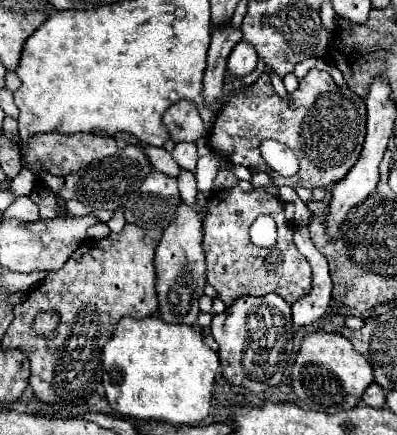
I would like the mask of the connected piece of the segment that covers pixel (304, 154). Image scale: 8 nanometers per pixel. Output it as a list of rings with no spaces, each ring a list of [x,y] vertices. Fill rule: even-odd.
[[[311,69],[307,77],[299,81],[299,89],[289,95],[289,99],[279,97],[269,81],[269,73],[263,73],[251,87],[235,91],[229,97],[227,105],[217,113],[209,141],[225,159],[269,173],[275,185],[301,185],[315,189],[341,181],[357,163],[365,141],[365,123],[367,111],[363,97],[347,87],[337,87],[333,77],[325,71]],[[263,139],[285,143],[301,161],[299,173],[293,177],[281,177],[275,173],[261,157],[259,145]]]

